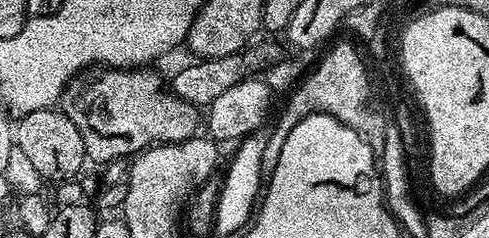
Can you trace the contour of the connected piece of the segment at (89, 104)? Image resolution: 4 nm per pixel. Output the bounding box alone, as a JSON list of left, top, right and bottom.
[62,67,202,166]

